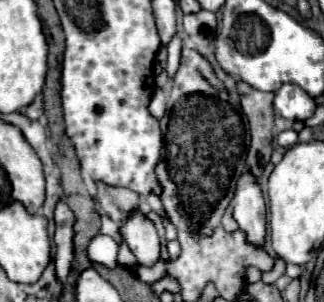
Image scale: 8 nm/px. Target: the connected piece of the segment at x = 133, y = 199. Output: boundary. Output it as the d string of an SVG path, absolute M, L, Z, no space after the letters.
M97 182L97 200L107 216L115 222L123 222L131 210L139 206L139 194L129 188L115 188Z

